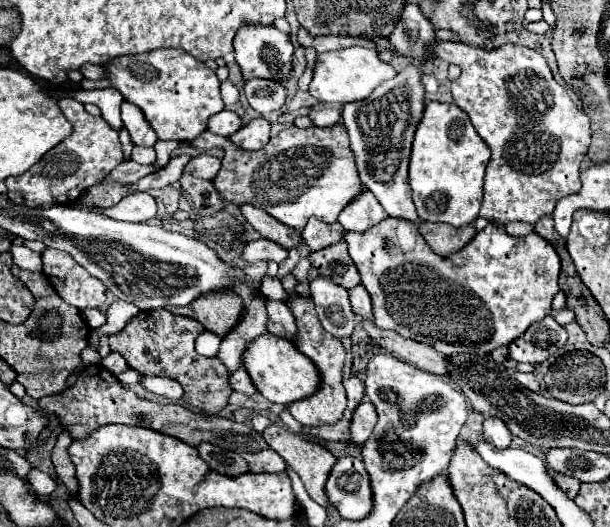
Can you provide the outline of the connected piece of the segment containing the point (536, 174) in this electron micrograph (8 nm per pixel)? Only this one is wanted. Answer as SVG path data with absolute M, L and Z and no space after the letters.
M437 42L433 52L457 64L461 68L459 86L451 89L454 103L469 116L477 134L491 148L491 160L485 174L485 198L479 216L491 224L505 226L509 222L529 222L537 224L543 216L551 216L555 204L581 188L579 164L585 158L591 142L589 118L583 110L575 106L567 90L553 80L547 60L527 48L515 44L503 44L499 48L479 48L463 42Z

